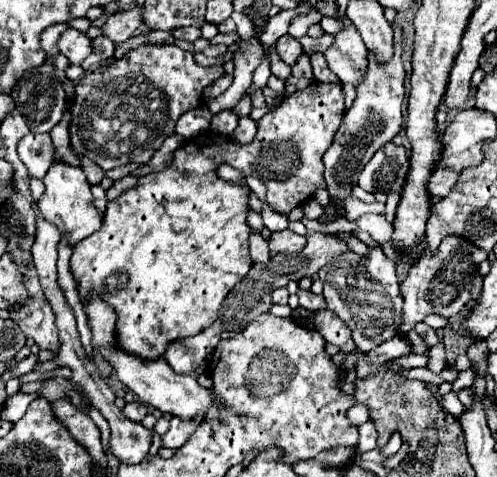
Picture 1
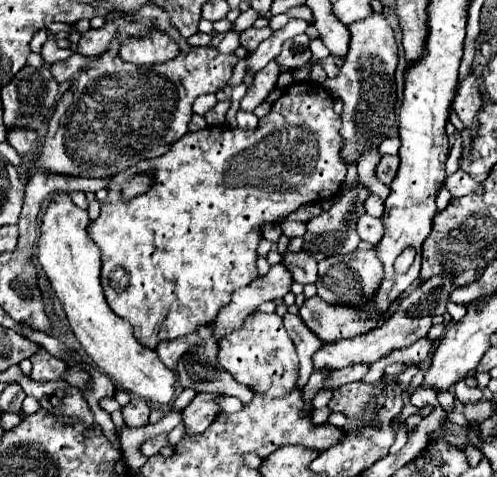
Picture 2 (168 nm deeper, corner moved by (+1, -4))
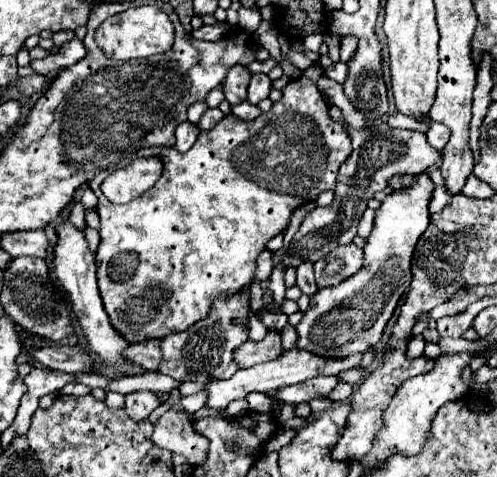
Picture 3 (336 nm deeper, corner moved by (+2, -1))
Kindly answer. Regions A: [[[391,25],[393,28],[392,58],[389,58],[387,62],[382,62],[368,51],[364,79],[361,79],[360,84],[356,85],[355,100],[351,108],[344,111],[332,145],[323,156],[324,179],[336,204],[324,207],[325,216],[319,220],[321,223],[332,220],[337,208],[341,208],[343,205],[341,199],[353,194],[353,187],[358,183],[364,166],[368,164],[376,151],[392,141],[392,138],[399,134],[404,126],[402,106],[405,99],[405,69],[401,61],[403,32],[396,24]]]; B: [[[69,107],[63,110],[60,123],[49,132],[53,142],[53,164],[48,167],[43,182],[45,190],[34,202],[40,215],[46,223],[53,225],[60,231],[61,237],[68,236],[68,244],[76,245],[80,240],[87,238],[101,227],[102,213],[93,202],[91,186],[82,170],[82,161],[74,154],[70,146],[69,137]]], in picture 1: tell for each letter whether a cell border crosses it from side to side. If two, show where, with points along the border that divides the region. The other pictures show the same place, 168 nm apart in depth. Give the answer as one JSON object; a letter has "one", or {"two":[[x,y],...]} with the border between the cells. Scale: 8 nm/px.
{"A":"one","B":{"two":[[53,163],[62,162],[81,168]]}}

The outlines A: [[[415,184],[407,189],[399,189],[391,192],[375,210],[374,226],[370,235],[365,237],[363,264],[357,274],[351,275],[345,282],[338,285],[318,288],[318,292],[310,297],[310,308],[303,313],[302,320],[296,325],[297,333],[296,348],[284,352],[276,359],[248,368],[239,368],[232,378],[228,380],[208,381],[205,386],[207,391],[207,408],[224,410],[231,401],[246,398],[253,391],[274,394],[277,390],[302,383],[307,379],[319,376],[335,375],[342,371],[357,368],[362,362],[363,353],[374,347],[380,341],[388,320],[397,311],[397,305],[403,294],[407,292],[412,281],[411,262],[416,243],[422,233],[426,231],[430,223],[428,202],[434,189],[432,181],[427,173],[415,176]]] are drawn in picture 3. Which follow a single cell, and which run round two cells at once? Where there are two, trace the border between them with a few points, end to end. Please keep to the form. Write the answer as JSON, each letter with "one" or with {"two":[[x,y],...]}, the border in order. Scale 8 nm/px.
{"A":{"two":[[295,349],[308,350],[327,358],[340,358],[359,351],[362,353]]}}

